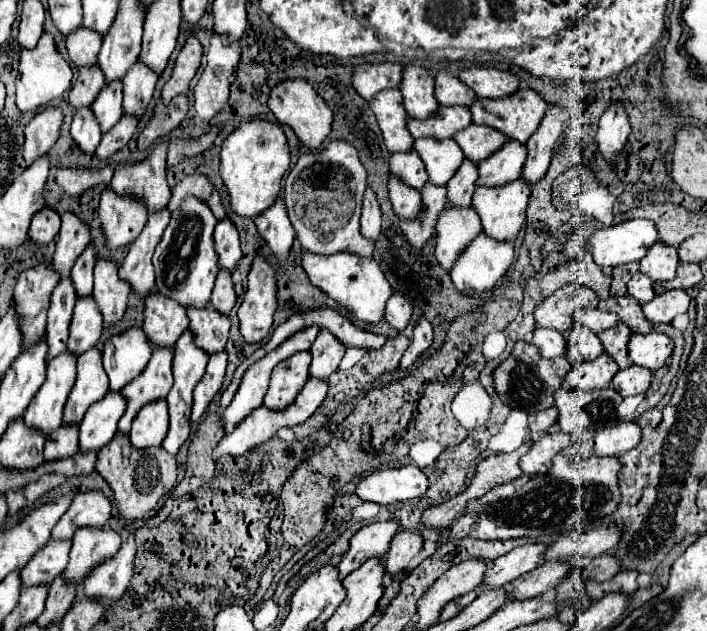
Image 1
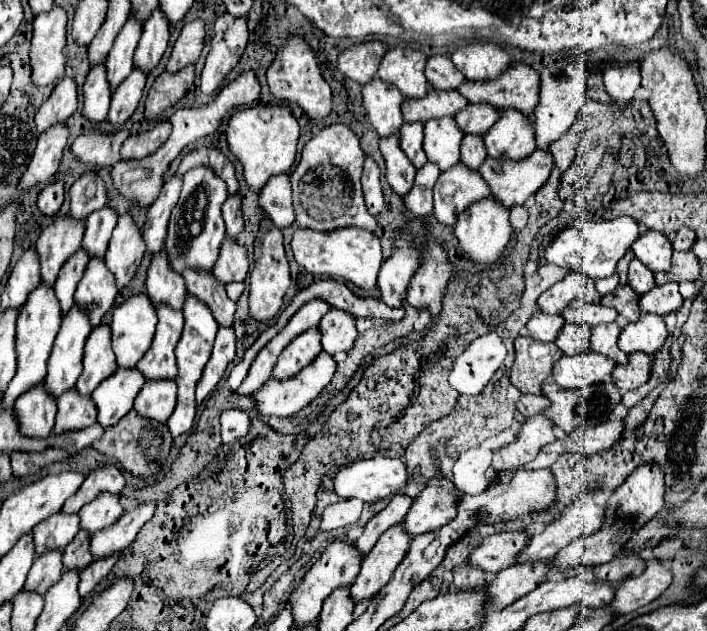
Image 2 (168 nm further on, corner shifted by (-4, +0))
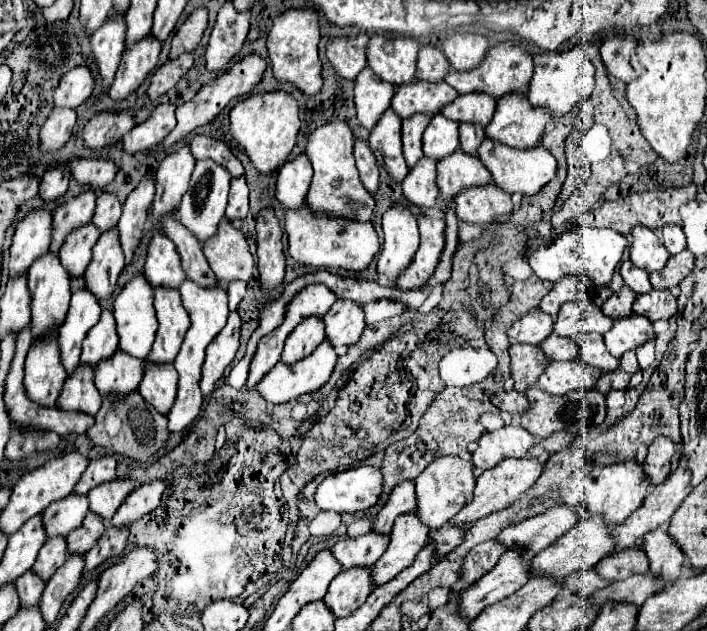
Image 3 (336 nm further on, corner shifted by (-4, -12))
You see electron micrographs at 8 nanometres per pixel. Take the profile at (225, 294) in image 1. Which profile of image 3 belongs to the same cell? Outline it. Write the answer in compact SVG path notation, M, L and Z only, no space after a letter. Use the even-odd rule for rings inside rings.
M222 218L222 224L218 224L218 232L202 246L204 256L208 258L210 268L214 270L220 282L224 284L232 280L248 282L252 278L254 268L252 254L248 250L244 234L234 226L234 222Z

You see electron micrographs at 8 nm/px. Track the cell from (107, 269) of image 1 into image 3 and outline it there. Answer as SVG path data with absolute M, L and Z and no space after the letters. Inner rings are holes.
M146 174L140 184L128 194L124 208L122 208L122 216L118 222L118 230L120 230L120 242L122 242L122 250L126 256L126 262L132 260L134 250L138 248L138 242L142 238L142 228L148 216L148 208L152 206L154 200L154 178L152 174Z

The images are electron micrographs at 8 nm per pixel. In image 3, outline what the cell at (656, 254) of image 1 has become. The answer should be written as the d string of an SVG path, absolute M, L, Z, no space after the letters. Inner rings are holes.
M634 228L630 242L630 260L634 266L646 272L658 272L666 266L670 254L660 236L648 228Z

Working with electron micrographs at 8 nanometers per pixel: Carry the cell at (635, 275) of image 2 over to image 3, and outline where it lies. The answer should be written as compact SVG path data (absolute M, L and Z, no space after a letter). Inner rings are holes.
M622 262L622 268L620 268L620 274L624 278L624 282L636 292L636 294L642 294L642 292L650 292L652 290L652 284L648 280L648 274L642 272L640 268L636 268L632 262Z

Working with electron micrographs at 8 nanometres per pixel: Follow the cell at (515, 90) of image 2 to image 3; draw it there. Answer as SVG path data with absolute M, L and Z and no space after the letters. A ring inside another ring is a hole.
M498 42L490 46L490 52L486 52L486 60L482 60L478 68L472 68L470 72L454 72L454 68L450 68L450 72L446 74L446 82L458 92L486 92L494 98L500 98L514 90L528 92L528 84L534 74L532 70L534 70L532 56L522 46L512 42Z

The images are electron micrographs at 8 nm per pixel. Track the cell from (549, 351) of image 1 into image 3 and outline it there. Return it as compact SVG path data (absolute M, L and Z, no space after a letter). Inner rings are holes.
M530 310L508 328L508 338L512 342L538 346L542 340L546 340L552 334L552 328L554 328L554 318L550 314L542 310Z

